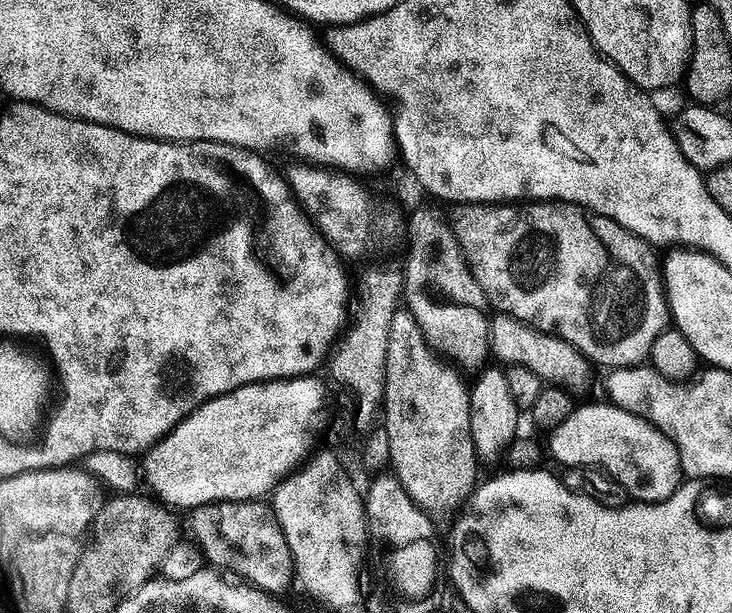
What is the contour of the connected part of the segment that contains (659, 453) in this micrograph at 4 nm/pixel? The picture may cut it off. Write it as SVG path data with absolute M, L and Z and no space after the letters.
M611 402L581 403L557 428L551 429L548 448L564 468L599 468L628 491L633 501L656 504L670 498L682 483L674 442L649 420L630 414Z

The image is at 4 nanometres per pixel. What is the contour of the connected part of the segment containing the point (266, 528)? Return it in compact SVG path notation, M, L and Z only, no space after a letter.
M216 500L213 504L203 504L187 513L188 532L192 535L191 543L198 549L205 561L209 560L211 567L228 572L241 572L243 579L253 588L260 588L269 594L282 594L294 584L294 569L292 567L292 551L278 526L271 507L260 500Z

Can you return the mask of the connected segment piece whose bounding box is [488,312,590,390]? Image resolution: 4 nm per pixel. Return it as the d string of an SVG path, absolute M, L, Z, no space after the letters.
M496 312L491 317L488 326L488 335L490 337L490 352L493 357L497 356L499 363L504 366L511 366L514 364L521 364L530 370L534 370L534 374L538 374L540 379L552 386L563 386L569 390L577 390L588 380L588 368L590 369L590 362L583 354L577 351L576 348L561 340L555 334L546 332L537 332L535 328L529 328L518 318L508 316L504 312Z

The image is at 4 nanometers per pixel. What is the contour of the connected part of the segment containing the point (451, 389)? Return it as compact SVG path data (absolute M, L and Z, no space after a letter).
M397 310L394 318L390 318L390 338L386 342L382 427L388 439L387 463L392 464L391 471L402 482L416 505L433 518L444 516L447 512L455 513L464 500L472 495L472 489L478 483L478 457L470 434L470 388L459 374L429 344L414 317L407 310Z

